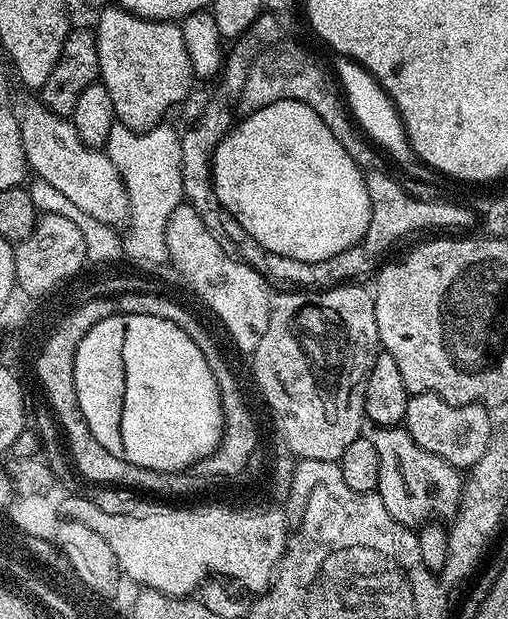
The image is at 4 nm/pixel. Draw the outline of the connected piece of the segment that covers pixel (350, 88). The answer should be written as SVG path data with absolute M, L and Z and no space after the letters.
M342 58L337 62L339 64L338 72L336 71L336 80L341 87L341 95L344 97L345 107L348 109L355 125L382 152L383 150L386 151L396 163L403 164L412 175L427 175L428 169L426 165L416 159L412 146L408 142L402 119L398 113L398 107L391 102L390 96L376 82L376 78L372 78L372 74L368 74L368 70L364 70L359 64L355 64L353 60Z

